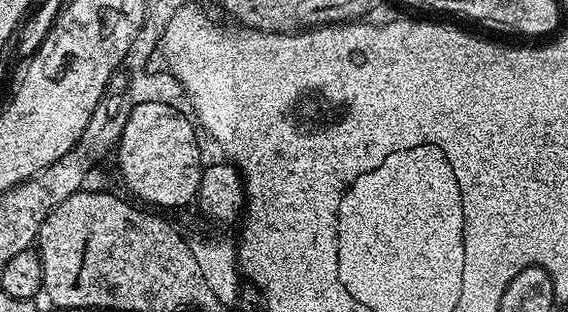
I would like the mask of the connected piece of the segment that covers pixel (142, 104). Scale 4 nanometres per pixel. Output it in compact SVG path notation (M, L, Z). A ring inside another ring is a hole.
M139 99L130 111L124 134L116 141L118 172L123 182L140 199L155 204L150 205L155 209L182 208L189 200L191 203L197 197L204 167L198 149L199 133L191 117L181 116L172 105L164 100Z

